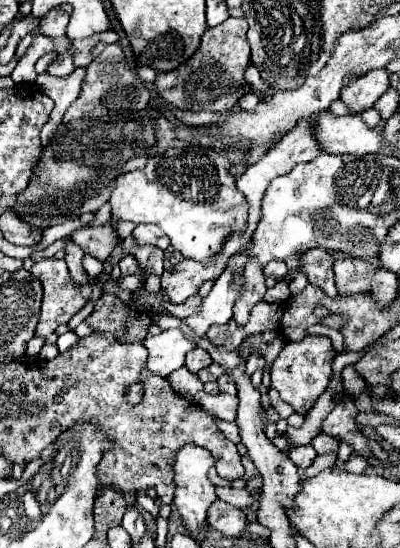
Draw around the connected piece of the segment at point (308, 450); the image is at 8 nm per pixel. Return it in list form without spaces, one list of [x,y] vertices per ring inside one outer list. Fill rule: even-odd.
[[[300,445],[300,447],[294,447],[292,451],[290,451],[290,459],[296,463],[296,465],[300,465],[300,467],[308,467],[314,459],[316,459],[316,451],[314,451],[314,447],[312,445]]]

